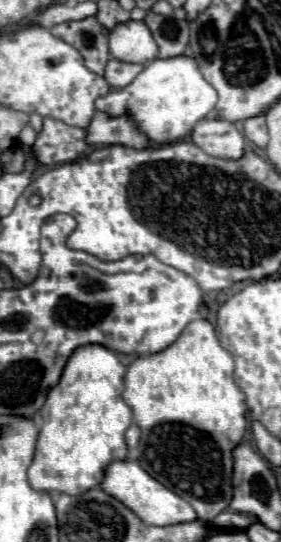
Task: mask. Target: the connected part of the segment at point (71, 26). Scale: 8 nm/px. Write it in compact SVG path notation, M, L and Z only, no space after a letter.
M95 17L83 21L69 21L49 29L55 37L71 43L85 59L85 67L97 75L105 73L105 65L109 61L107 37L101 33L101 25Z

